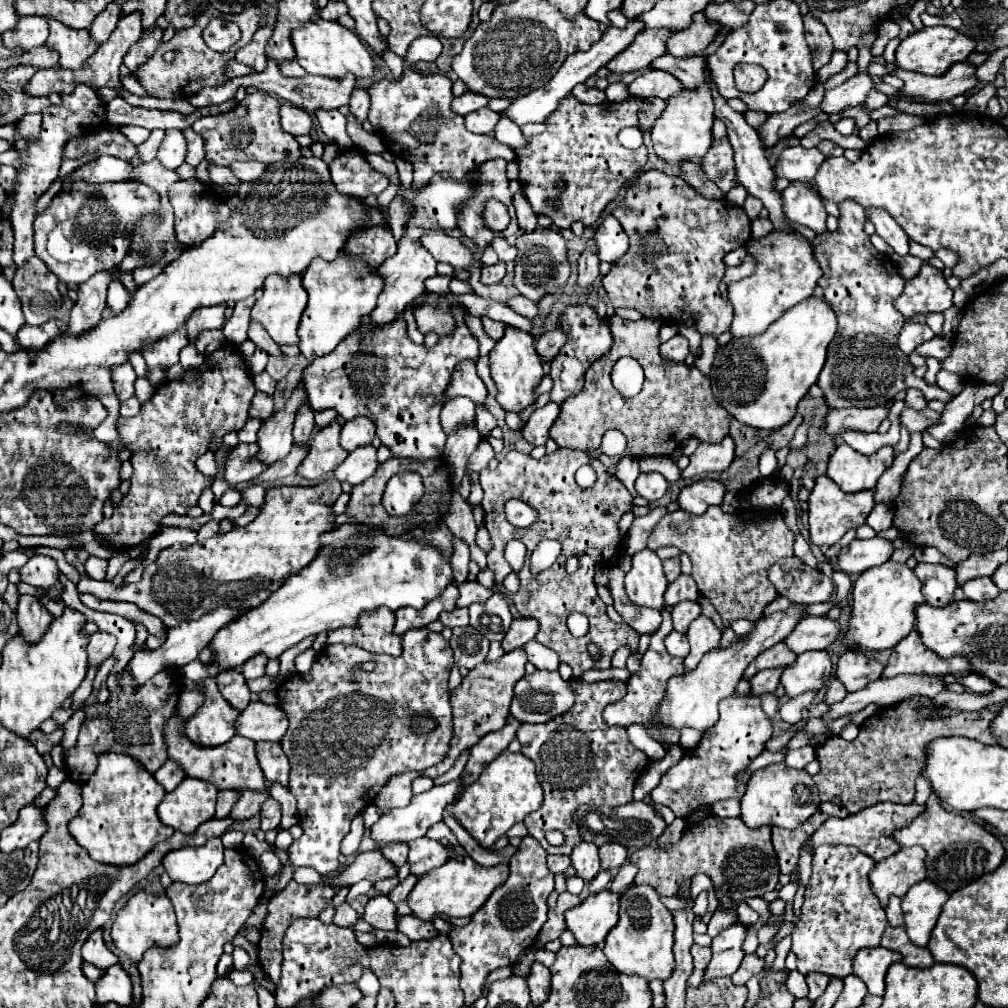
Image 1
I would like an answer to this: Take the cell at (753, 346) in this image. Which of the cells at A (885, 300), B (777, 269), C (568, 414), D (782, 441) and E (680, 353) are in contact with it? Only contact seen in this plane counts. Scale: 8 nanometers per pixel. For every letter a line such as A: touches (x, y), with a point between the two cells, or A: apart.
A: touches (832, 338)
B: touches (773, 321)
C: touches (717, 399)
D: touches (784, 424)
E: apart

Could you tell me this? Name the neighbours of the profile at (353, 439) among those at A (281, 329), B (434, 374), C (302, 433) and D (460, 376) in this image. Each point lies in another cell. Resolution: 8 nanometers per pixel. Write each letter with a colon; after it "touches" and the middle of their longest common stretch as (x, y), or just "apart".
A: apart
B: touches (363, 416)
C: apart
D: apart

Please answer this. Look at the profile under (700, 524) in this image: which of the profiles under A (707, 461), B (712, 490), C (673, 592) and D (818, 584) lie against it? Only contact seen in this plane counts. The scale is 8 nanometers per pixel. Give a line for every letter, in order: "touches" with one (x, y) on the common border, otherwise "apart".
A: apart
B: touches (700, 514)
C: touches (697, 588)
D: touches (768, 573)

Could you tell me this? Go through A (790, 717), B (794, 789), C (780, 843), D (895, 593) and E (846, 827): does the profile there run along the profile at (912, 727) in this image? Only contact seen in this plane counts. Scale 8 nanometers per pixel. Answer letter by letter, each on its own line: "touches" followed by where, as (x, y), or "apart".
A: apart
B: touches (817, 788)
C: touches (845, 808)
D: apart
E: touches (882, 802)

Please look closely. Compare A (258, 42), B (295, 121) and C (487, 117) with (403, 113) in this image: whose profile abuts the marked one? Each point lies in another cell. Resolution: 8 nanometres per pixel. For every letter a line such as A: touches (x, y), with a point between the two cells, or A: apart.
A: apart
B: apart
C: touches (474, 132)

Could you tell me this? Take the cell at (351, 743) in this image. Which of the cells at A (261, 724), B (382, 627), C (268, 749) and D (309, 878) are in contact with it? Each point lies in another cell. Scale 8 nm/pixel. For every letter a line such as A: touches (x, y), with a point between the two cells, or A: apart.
A: touches (287, 719)
B: touches (368, 650)
C: touches (288, 761)
D: touches (312, 867)

